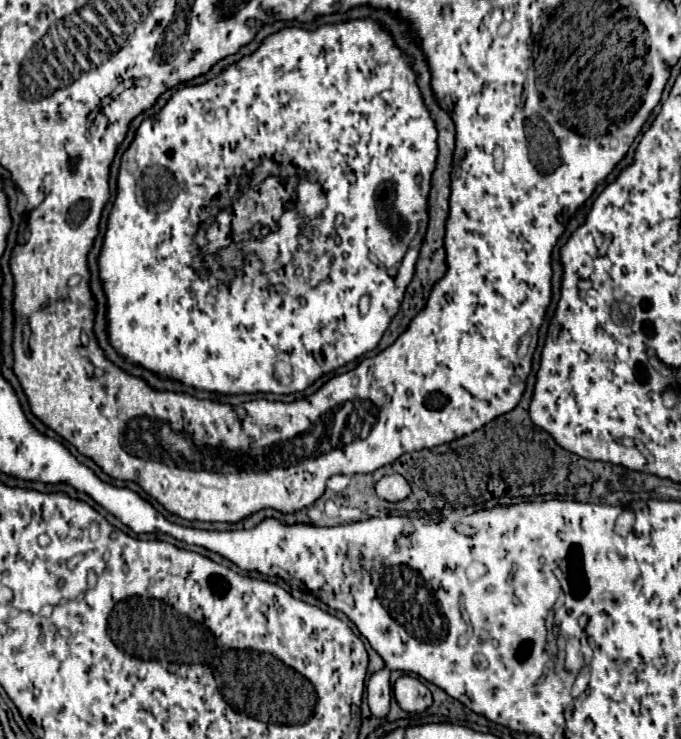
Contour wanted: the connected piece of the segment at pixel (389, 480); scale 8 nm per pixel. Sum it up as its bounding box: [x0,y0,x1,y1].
[376,474,410,502]

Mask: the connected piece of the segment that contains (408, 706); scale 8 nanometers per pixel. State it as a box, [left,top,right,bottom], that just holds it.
[393,677,433,714]

